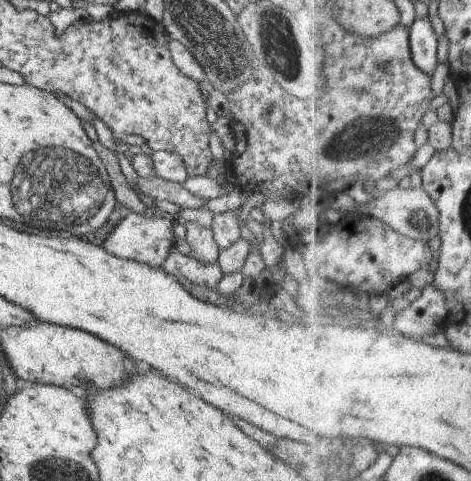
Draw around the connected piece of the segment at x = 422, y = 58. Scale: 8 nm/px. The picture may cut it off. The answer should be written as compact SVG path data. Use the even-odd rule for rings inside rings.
M427 17L414 20L409 28L413 59L421 71L432 74L439 65L439 61L437 61L437 33L433 31Z

